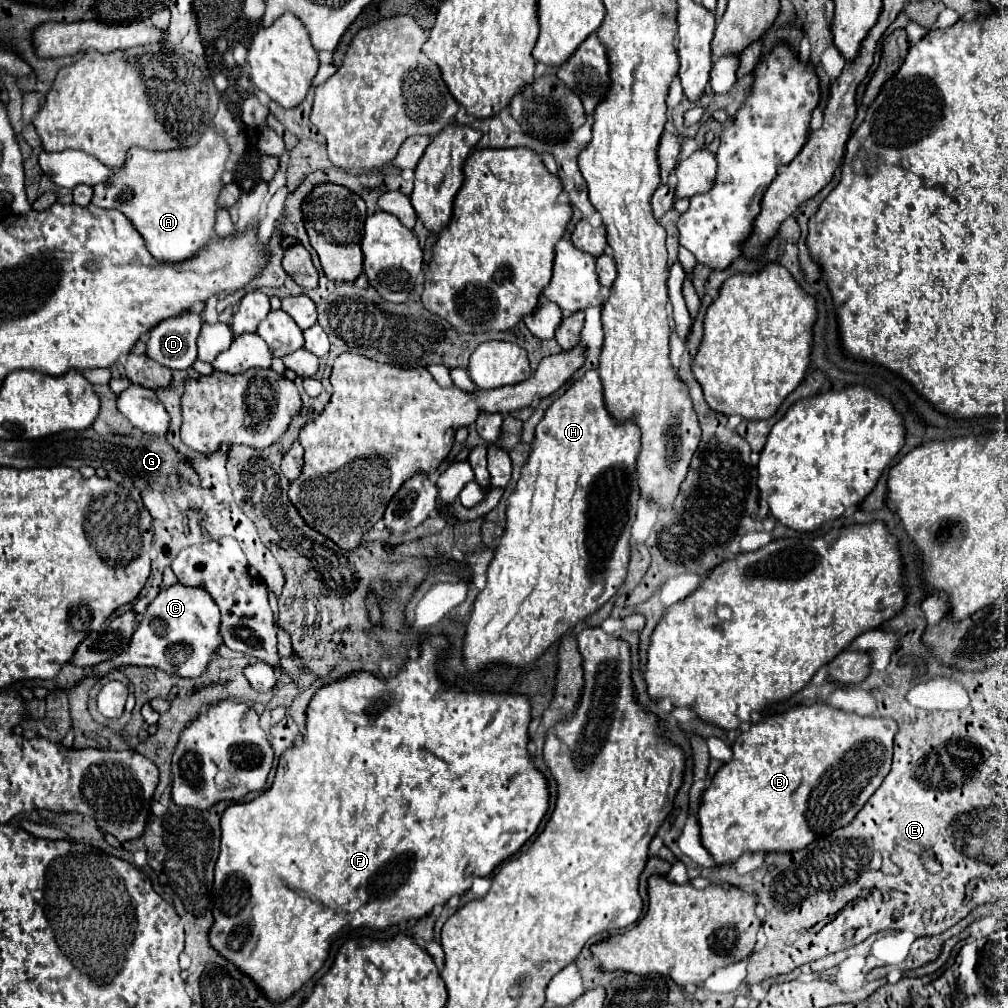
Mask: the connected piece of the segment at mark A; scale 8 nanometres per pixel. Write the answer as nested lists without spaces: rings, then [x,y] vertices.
[[[209,127],[197,145],[185,147],[185,149],[173,149],[173,151],[145,151],[145,149],[129,149],[127,153],[127,165],[115,173],[107,185],[95,185],[93,187],[93,203],[101,209],[117,209],[121,211],[133,227],[139,231],[139,235],[145,241],[147,251],[163,263],[183,263],[191,257],[195,257],[199,251],[207,247],[207,243],[213,239],[213,223],[215,223],[215,197],[219,195],[221,173],[225,169],[225,161],[229,159],[229,145],[227,141]]]

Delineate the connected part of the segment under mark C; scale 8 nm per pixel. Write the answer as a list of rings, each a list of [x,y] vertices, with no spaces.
[[[181,583],[163,587],[141,617],[137,631],[131,637],[131,645],[117,657],[91,667],[85,677],[103,677],[113,669],[125,665],[149,665],[179,677],[199,677],[207,669],[217,647],[223,643],[219,625],[219,607],[203,587],[187,587]]]

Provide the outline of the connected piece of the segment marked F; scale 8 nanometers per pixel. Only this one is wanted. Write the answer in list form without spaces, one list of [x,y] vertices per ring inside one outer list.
[[[429,637],[421,647],[421,655],[409,659],[401,673],[387,681],[369,673],[355,673],[343,681],[333,681],[321,687],[307,709],[307,735],[303,745],[295,745],[279,757],[273,785],[249,803],[229,805],[221,817],[221,851],[215,863],[209,945],[247,975],[271,1003],[283,1003],[295,995],[321,969],[331,943],[343,931],[359,927],[385,931],[399,921],[421,919],[429,915],[435,905],[445,905],[453,895],[463,895],[471,887],[473,877],[487,877],[501,861],[523,847],[523,843],[537,831],[549,807],[547,781],[535,769],[527,753],[527,725],[531,721],[529,699],[525,695],[465,693],[439,681],[435,661],[443,655],[445,647],[447,641],[443,637]]]

